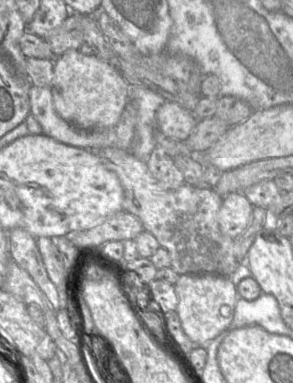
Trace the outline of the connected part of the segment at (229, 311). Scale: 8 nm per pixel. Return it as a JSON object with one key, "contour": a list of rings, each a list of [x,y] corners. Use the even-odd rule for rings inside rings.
{"contour":[[[216,274],[179,275],[174,287],[178,298],[175,311],[184,333],[198,347],[206,349],[211,340],[229,327],[238,298],[237,287],[230,278]]]}

